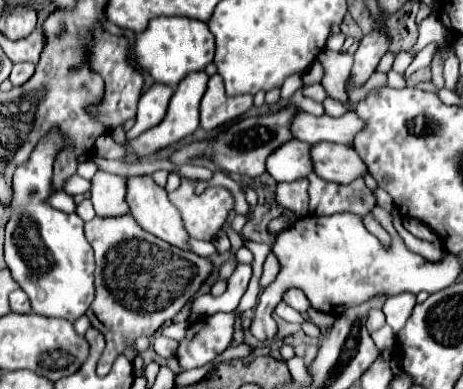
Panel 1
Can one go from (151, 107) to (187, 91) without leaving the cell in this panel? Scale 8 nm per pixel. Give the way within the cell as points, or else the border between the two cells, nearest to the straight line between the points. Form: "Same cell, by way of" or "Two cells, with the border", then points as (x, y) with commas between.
Two cells, with the border (156, 126), (167, 115), (170, 98), (172, 98), (175, 92), (174, 88)

